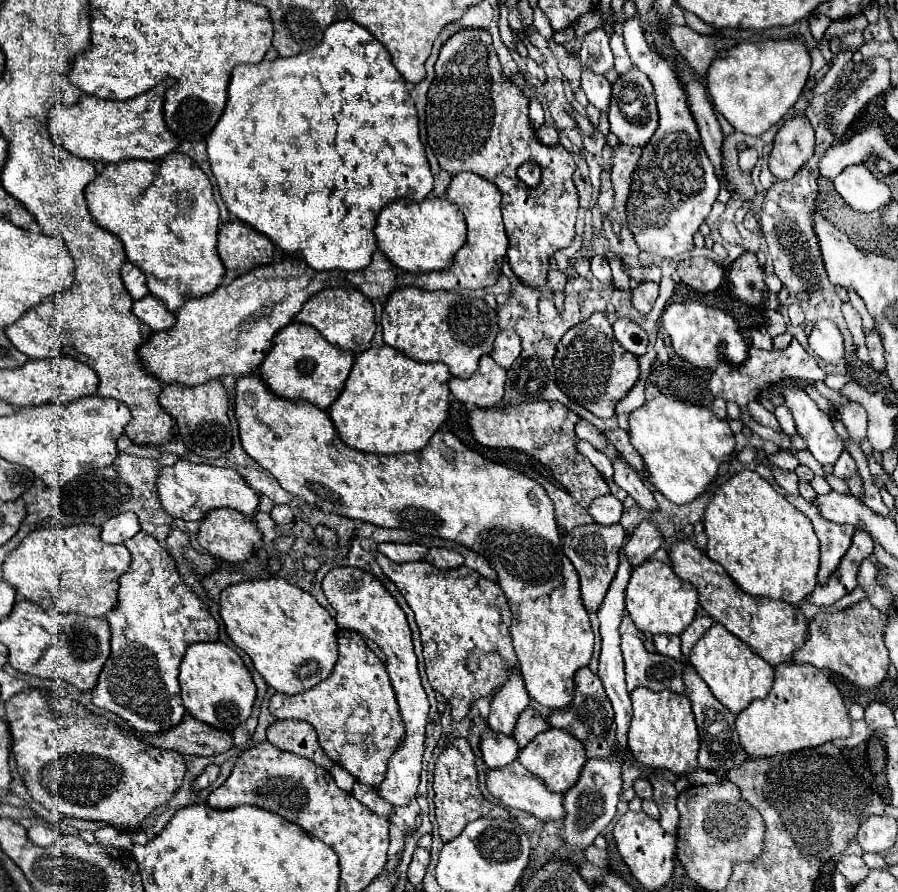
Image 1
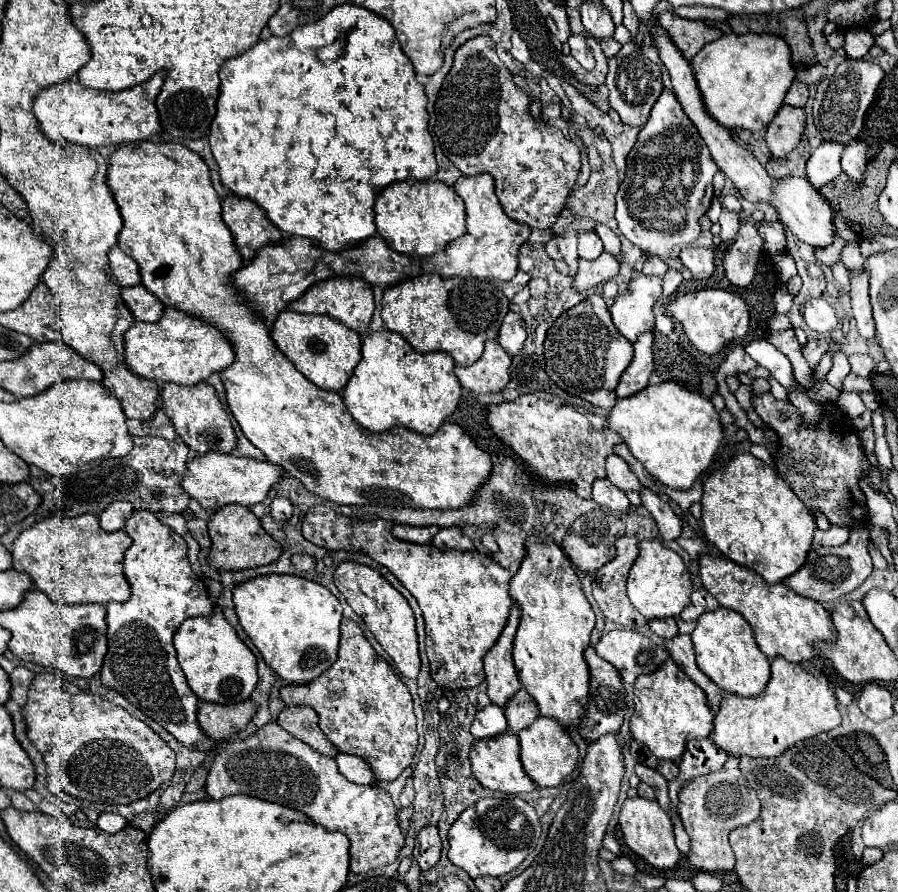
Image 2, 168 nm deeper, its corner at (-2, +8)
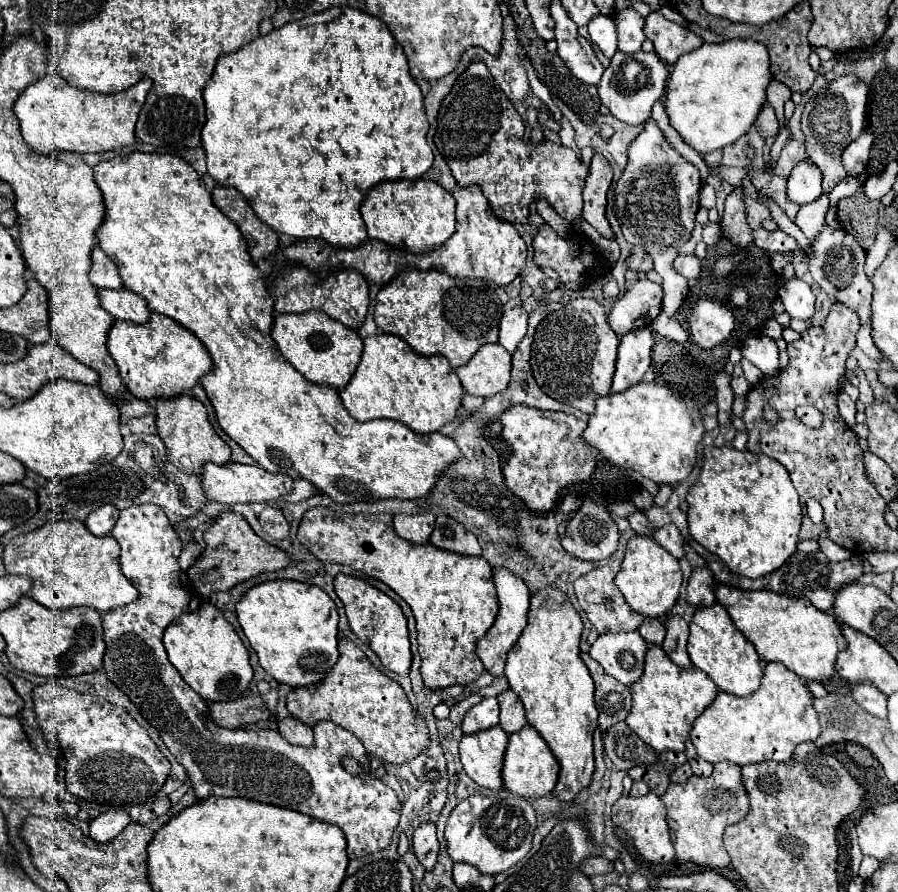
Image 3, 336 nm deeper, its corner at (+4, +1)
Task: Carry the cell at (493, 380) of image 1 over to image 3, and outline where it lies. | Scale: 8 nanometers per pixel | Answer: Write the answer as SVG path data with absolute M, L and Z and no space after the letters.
M483 344L477 354L455 372L467 394L483 398L495 396L509 384L511 354L503 350L501 344Z

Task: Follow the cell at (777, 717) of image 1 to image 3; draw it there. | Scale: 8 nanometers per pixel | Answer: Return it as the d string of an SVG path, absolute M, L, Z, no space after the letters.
M767 662L761 686L751 696L739 698L727 692L717 694L703 716L693 722L691 742L695 744L697 754L711 764L729 760L737 766L745 766L763 760L787 762L797 744L813 742L819 734L821 724L815 714L813 694L809 692L807 682L783 664Z

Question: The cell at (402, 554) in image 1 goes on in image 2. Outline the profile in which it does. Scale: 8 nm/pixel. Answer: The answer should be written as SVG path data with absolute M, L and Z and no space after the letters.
M395 525L393 527L393 535L403 539L403 541L413 541L413 543L421 543L421 545L429 545L433 535L439 531L437 525L429 525L429 527L409 527L409 525Z

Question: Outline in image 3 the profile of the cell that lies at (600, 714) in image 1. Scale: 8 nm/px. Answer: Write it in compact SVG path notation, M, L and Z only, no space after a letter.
M581 652L581 660L587 664L595 682L595 706L599 710L599 730L607 732L615 722L623 722L631 708L631 690L605 674L605 670L589 656Z

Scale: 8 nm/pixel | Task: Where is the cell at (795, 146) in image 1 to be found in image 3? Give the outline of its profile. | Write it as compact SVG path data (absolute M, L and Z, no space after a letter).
M765 104L761 108L761 114L757 116L755 128L763 138L773 138L773 136L779 134L779 120L775 116L775 110L769 104Z

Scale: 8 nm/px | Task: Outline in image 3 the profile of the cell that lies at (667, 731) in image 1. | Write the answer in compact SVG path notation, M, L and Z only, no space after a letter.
M651 644L645 658L645 672L641 680L631 684L631 712L627 716L627 726L651 746L657 754L663 752L683 752L685 742L691 736L691 726L705 708L715 700L717 686L699 668L679 668L673 664L661 646Z

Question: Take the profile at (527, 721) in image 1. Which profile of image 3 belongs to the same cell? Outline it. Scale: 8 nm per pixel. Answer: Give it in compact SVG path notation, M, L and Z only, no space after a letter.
M513 690L501 692L497 696L497 700L499 700L499 708L501 708L501 722L499 722L499 726L507 734L513 734L513 732L521 730L523 726L527 726L523 704L519 702L519 696Z

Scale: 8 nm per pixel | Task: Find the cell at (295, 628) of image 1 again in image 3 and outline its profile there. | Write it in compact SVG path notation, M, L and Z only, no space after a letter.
M271 580L263 582L259 586L253 586L247 590L241 600L235 604L237 620L243 628L243 634L247 636L251 648L259 656L261 668L271 674L279 684L287 684L291 688L311 686L313 682L319 682L325 678L325 674L335 666L337 662L337 606L335 602L315 584L295 582L295 580Z

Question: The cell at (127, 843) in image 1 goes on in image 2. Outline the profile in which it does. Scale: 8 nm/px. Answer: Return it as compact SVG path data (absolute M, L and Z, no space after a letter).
M103 813L97 819L97 827L109 835L115 835L119 831L123 831L123 827L127 825L127 819L117 815L117 813Z

